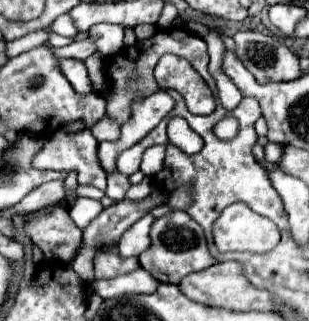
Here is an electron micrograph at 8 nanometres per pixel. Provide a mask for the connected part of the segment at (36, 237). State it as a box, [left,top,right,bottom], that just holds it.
[26,207,82,261]

